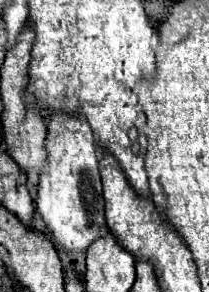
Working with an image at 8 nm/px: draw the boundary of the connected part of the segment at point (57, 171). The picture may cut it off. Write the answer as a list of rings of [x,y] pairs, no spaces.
[[[53,113],[53,117],[47,117],[45,149],[47,165],[39,177],[37,209],[47,223],[51,241],[57,247],[63,247],[69,255],[85,253],[87,247],[107,231],[93,131],[89,129],[85,117],[65,117],[65,113]]]

